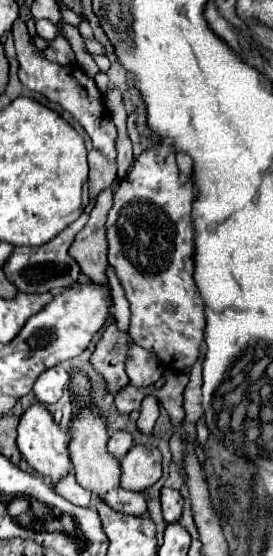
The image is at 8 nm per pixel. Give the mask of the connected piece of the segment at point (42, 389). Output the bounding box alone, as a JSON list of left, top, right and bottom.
[33,363,69,405]

